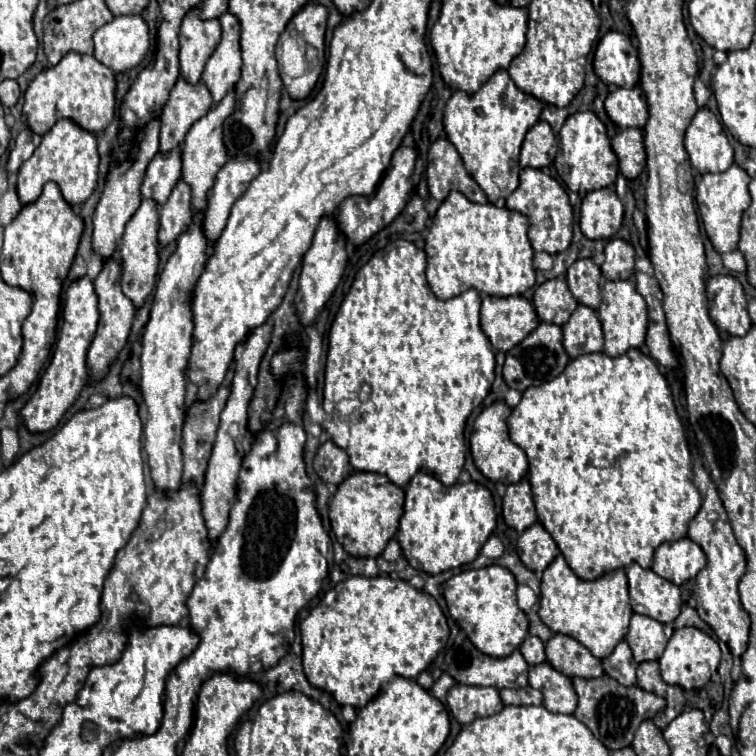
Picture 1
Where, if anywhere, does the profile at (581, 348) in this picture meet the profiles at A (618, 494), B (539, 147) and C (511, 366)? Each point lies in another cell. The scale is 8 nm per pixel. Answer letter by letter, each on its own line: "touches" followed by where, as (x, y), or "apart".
A: touches (586, 353)
B: apart
C: touches (563, 344)

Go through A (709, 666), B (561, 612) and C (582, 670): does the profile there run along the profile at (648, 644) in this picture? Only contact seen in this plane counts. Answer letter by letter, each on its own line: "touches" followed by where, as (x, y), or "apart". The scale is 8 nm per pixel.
A: touches (664, 649)
B: touches (628, 626)
C: apart

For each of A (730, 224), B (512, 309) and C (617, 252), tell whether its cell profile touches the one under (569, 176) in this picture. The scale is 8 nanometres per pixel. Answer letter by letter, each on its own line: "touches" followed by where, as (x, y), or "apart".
A: apart
B: apart
C: apart

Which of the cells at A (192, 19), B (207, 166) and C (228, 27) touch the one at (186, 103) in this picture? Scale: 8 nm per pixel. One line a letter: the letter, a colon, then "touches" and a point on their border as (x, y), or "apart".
A: touches (187, 81)
B: touches (194, 123)
C: touches (208, 90)

